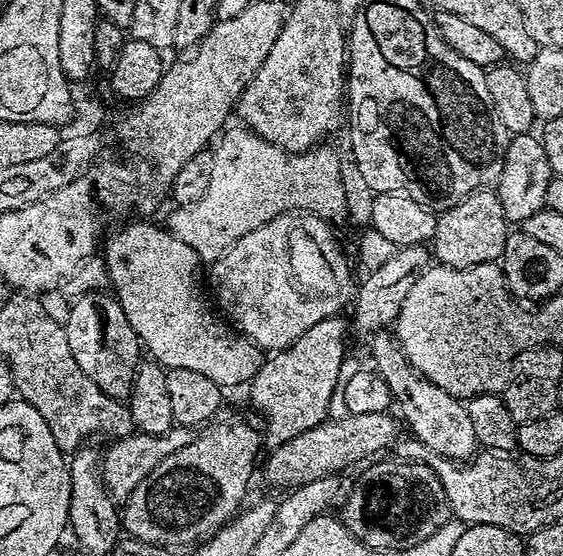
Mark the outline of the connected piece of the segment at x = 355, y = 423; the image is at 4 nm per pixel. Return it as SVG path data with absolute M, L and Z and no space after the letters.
M391 412L378 414L341 415L337 421L327 419L320 425L296 435L289 442L271 450L263 458L262 473L264 477L279 491L287 491L298 485L314 483L314 479L340 475L343 469L388 449L396 441L396 421Z

